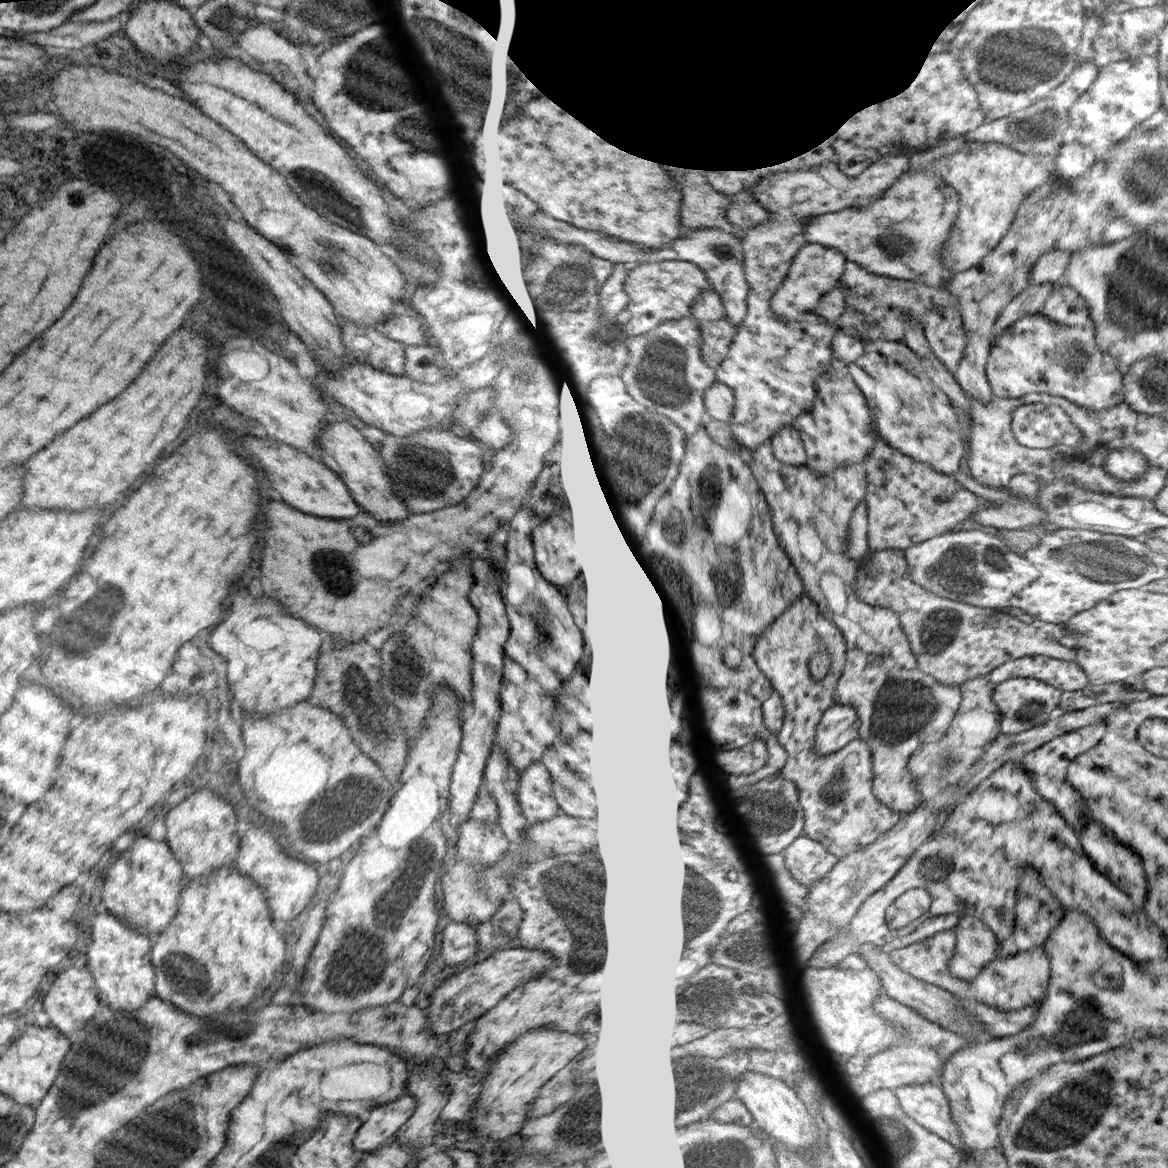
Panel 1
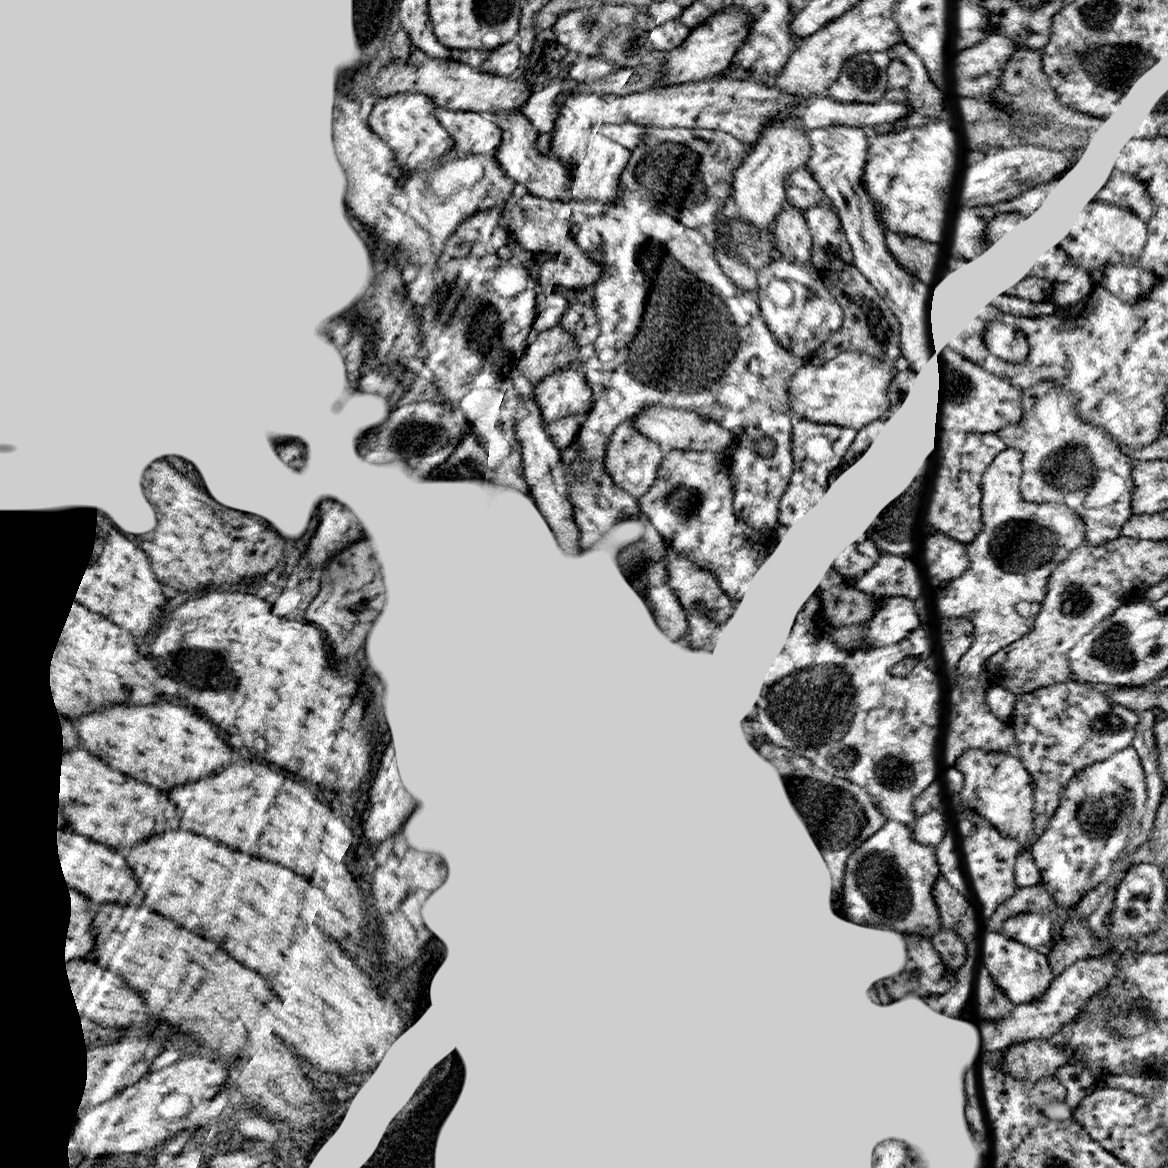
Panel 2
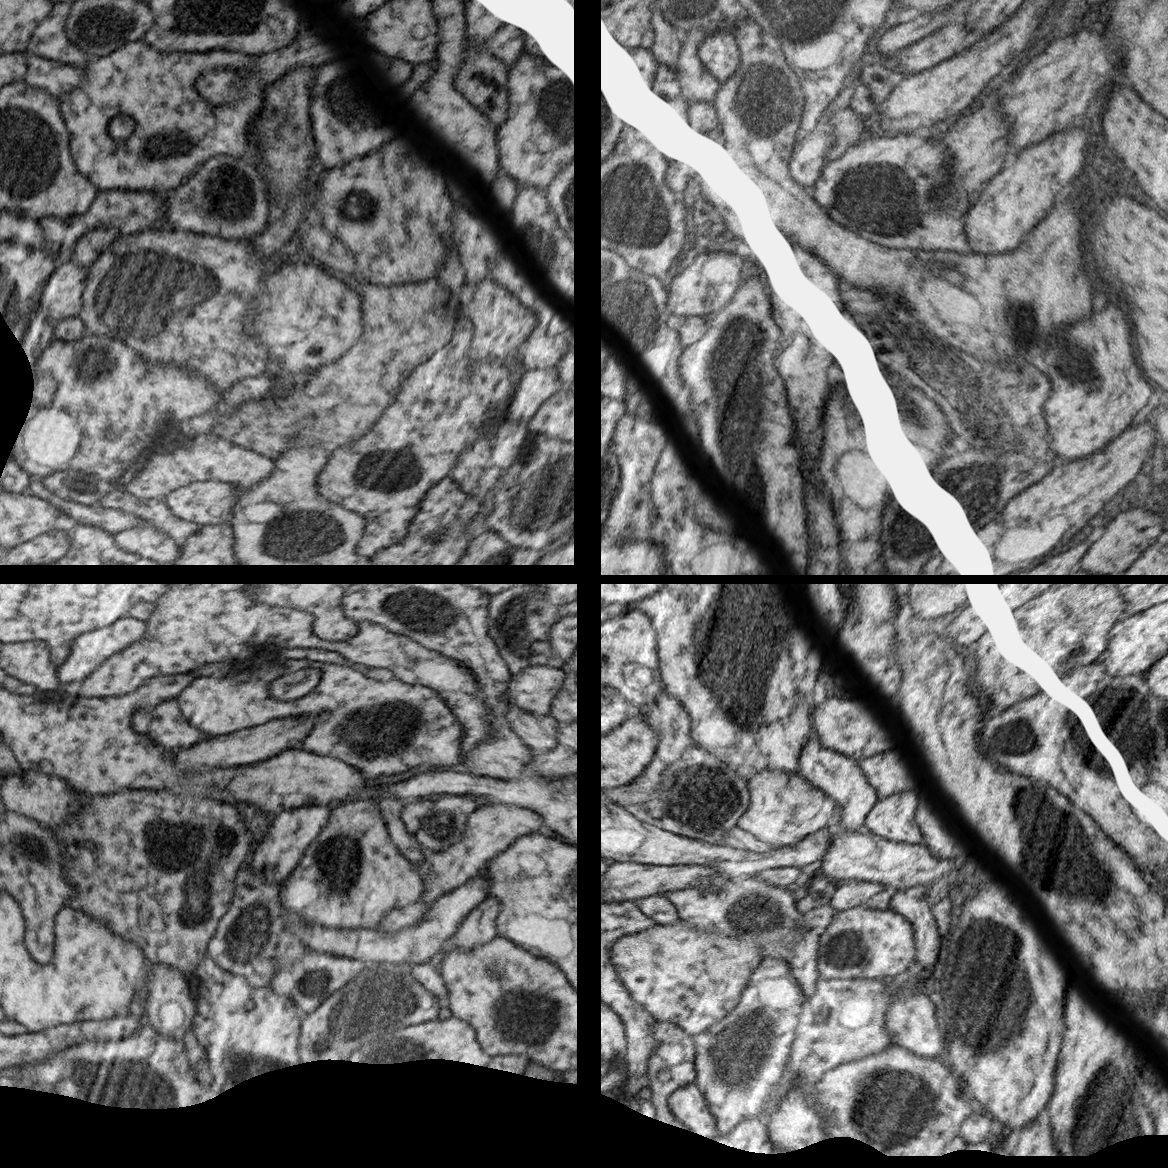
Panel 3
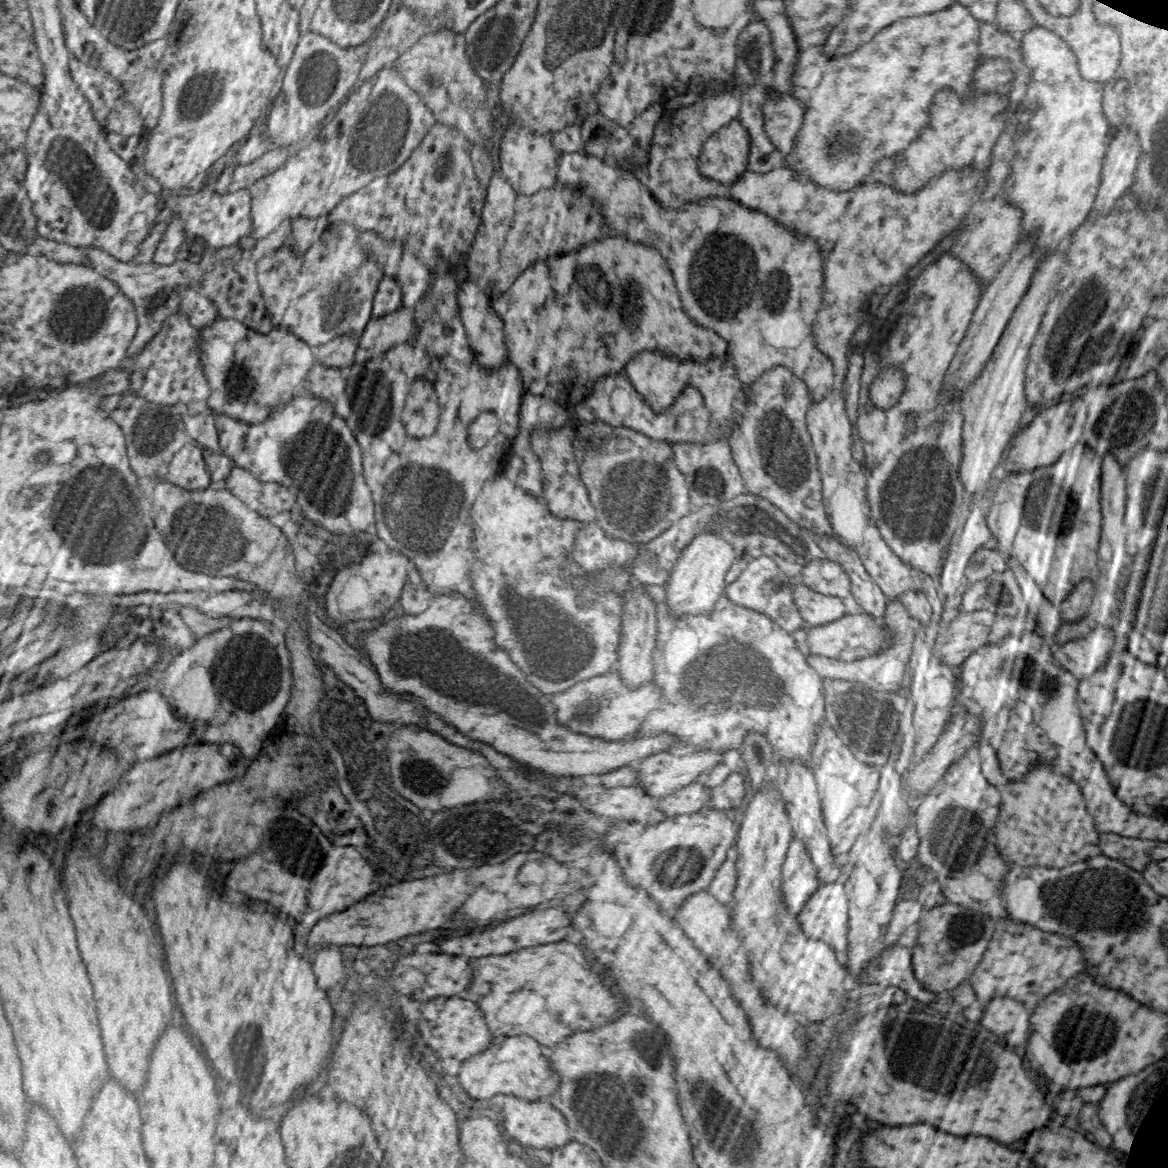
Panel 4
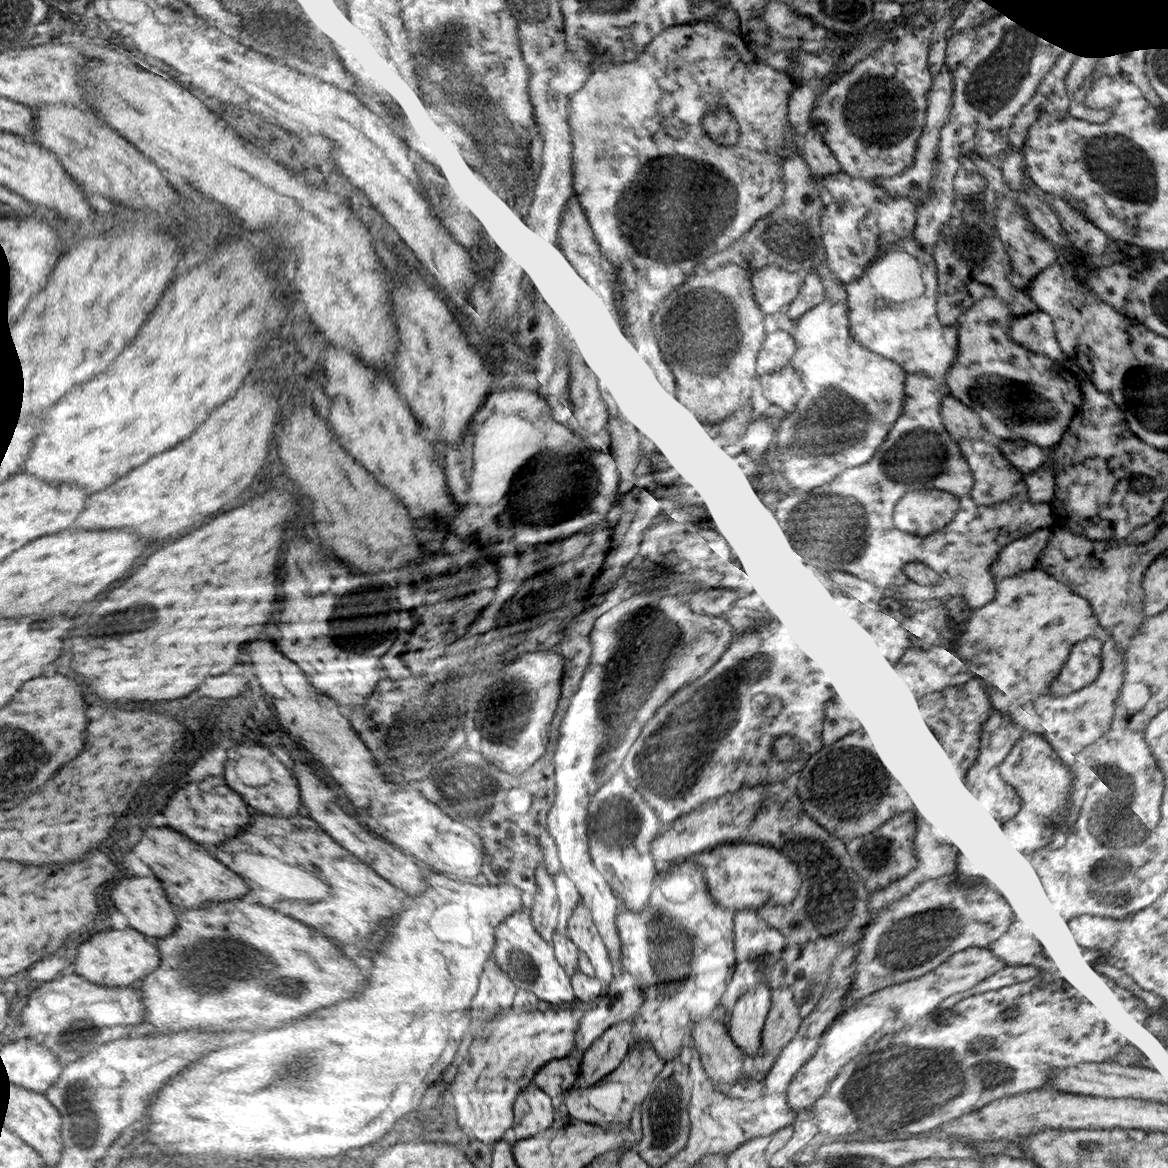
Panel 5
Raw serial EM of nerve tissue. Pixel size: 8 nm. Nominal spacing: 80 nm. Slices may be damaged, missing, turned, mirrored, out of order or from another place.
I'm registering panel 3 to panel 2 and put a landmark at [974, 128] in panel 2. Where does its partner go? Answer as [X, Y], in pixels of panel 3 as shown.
[302, 773]

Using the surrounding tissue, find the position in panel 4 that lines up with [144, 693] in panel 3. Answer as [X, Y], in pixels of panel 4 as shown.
[966, 219]

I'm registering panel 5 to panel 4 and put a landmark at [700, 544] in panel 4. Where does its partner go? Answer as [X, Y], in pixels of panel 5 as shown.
[797, 867]

